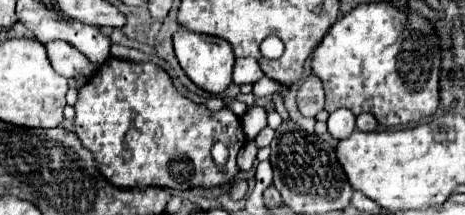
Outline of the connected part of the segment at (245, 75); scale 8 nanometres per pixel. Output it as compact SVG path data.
M237 58L233 68L233 82L235 84L255 84L263 78L263 72L259 68L259 62L255 58Z

